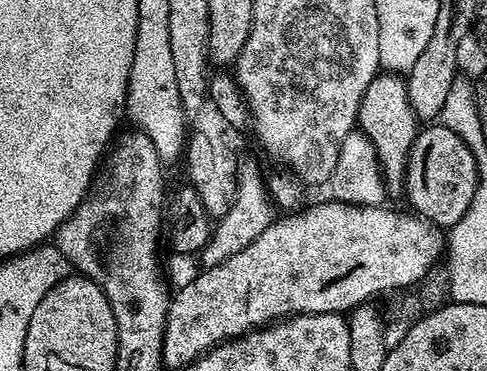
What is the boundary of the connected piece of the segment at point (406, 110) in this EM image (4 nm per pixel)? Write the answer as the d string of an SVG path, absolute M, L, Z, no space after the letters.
M379 74L367 86L357 111L356 127L375 146L375 154L381 163L381 177L390 197L402 195L405 187L405 167L409 151L419 131L419 121L407 98L407 86L397 74Z

